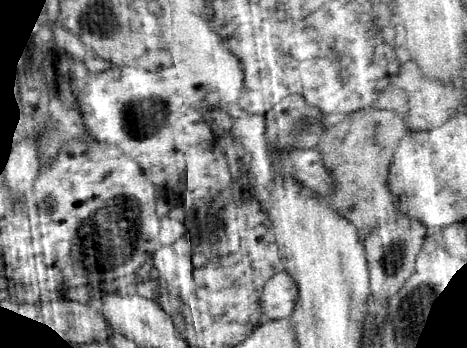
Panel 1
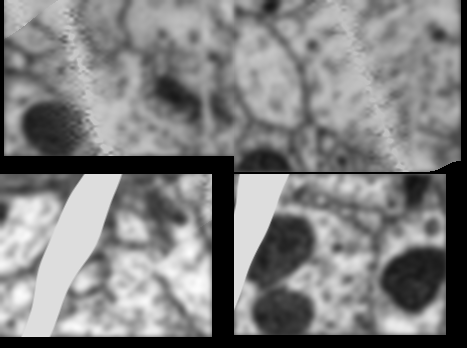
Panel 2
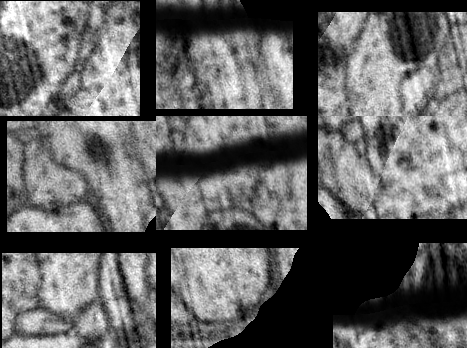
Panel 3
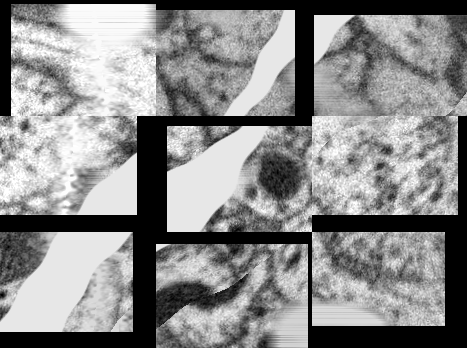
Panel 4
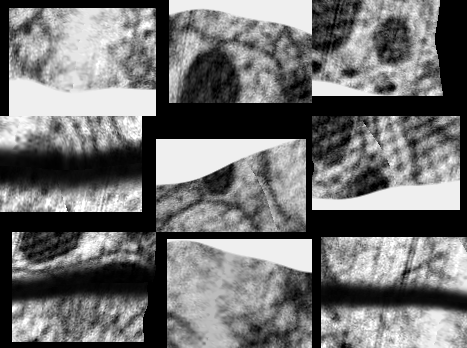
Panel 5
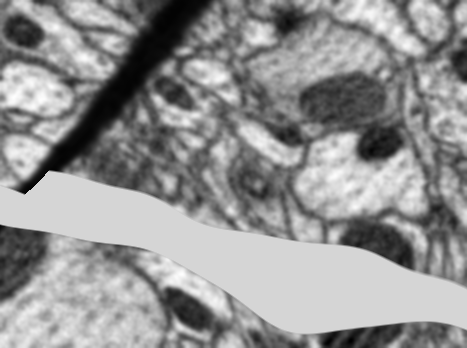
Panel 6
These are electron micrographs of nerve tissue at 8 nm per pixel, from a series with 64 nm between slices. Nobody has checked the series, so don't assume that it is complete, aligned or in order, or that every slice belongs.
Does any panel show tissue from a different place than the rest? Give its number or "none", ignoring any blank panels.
6

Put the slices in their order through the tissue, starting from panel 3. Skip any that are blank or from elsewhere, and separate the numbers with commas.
3, 2, 5, 4, 1

